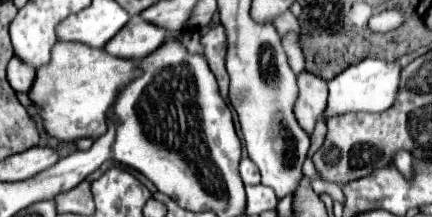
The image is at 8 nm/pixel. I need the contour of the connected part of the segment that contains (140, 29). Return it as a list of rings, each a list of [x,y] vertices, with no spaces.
[[[132,16],[128,20],[128,26],[124,26],[124,30],[120,30],[120,34],[116,34],[116,38],[112,38],[112,42],[108,42],[108,46],[104,46],[104,50],[108,50],[108,54],[116,54],[120,58],[128,58],[128,60],[140,60],[148,54],[152,54],[164,40],[166,40],[166,30],[138,18]]]

